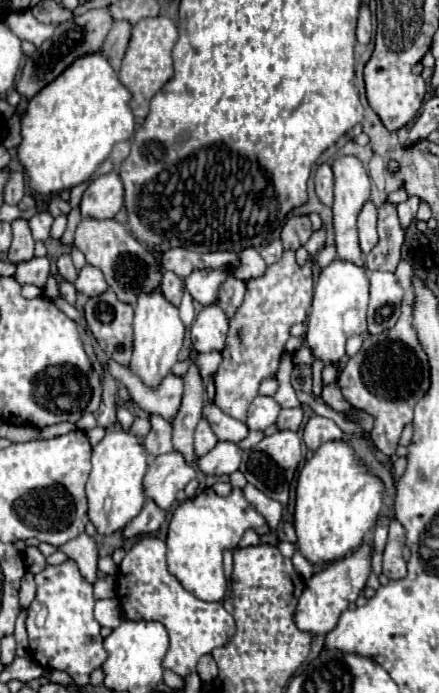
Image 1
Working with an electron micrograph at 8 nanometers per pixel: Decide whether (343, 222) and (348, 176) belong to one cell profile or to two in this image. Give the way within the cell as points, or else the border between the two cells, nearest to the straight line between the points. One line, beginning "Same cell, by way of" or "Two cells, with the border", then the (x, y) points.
Same cell, by way of (347, 212)

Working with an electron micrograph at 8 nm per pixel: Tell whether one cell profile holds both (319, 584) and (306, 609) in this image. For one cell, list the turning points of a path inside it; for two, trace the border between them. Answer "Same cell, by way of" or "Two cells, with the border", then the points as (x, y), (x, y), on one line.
Same cell, by way of (320, 612)

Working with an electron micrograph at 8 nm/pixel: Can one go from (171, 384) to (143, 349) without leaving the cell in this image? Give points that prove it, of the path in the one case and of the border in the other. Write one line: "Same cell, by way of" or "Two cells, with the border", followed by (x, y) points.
Two cells, with the border (128, 367), (134, 375), (137, 375), (142, 380), (144, 385), (151, 388), (159, 387), (162, 379), (166, 375), (171, 374)

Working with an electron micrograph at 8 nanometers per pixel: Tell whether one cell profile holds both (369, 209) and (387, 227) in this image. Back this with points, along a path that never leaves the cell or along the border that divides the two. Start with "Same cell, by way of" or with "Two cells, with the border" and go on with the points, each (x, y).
Two cells, with the border (365, 256), (368, 255), (368, 253), (370, 253), (370, 251), (378, 244), (379, 241), (379, 235), (377, 232), (377, 206)

